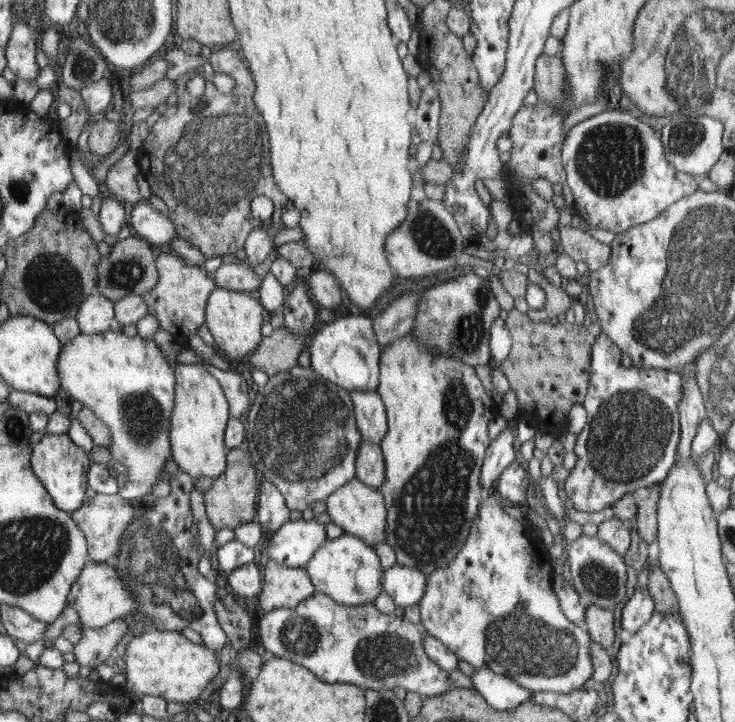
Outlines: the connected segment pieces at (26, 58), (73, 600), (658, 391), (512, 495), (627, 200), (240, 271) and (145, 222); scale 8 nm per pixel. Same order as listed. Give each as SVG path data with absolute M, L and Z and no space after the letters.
M18 17L6 47L7 66L16 78L32 80L40 71L36 66L36 36L30 32L24 17Z
M106 562L90 564L82 570L69 594L68 604L78 613L82 628L101 628L113 620L127 618L138 610L138 603L122 583L118 569Z
M602 332L594 339L592 348L592 368L589 394L585 396L583 407L587 412L587 424L577 434L574 452L578 456L576 465L569 470L563 490L574 503L574 510L598 512L620 502L625 494L642 486L662 482L678 459L677 446L680 442L679 403L685 394L683 378L673 370L625 368L620 362L621 349L610 337Z
M517 460L512 461L508 468L495 480L494 493L502 498L502 501L511 504L516 510L514 502L528 502L526 500L526 488L530 484L530 478L524 468L520 468Z
M608 109L576 124L567 133L565 146L561 150L562 164L566 168L566 184L569 184L574 197L575 212L592 229L602 229L616 235L656 219L672 203L698 190L699 186L699 178L678 172L674 166L670 166L664 152L665 145L660 140L660 134L634 118L630 112Z
M244 262L221 264L212 273L217 280L218 288L232 291L251 291L259 288L262 277L258 276Z
M140 201L131 205L130 222L139 238L150 244L157 244L163 251L171 251L170 243L178 238L176 227L169 215L158 213L146 202Z

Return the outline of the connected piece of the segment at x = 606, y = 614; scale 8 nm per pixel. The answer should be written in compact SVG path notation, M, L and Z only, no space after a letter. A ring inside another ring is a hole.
M596 604L586 607L584 612L585 627L590 632L590 639L610 650L615 641L614 612Z

